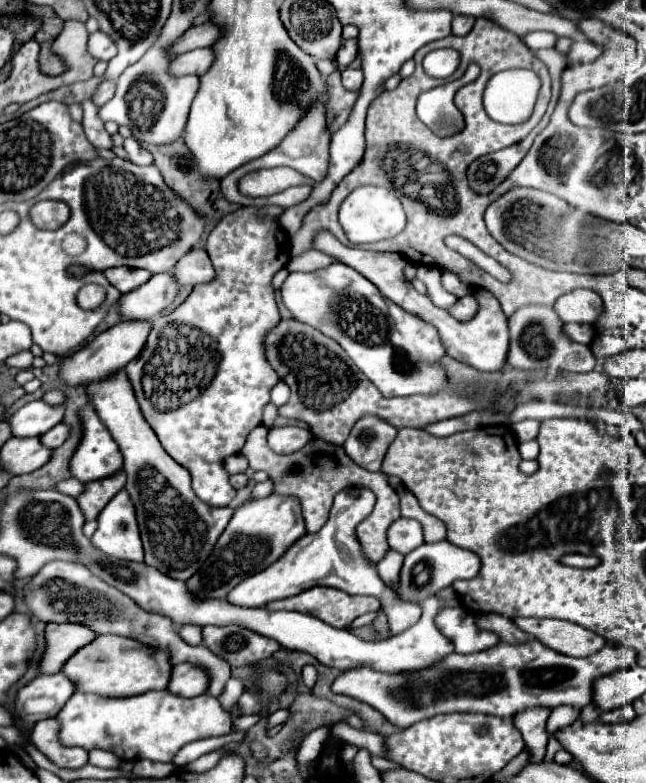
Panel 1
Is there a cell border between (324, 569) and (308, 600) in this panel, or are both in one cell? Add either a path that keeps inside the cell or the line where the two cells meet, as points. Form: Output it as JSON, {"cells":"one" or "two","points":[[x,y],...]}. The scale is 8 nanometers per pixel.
{"cells":"two","points":[[266,606],[267,603],[294,597],[316,586],[327,586],[340,589],[350,594],[350,596],[378,597],[381,600],[381,608]]}

